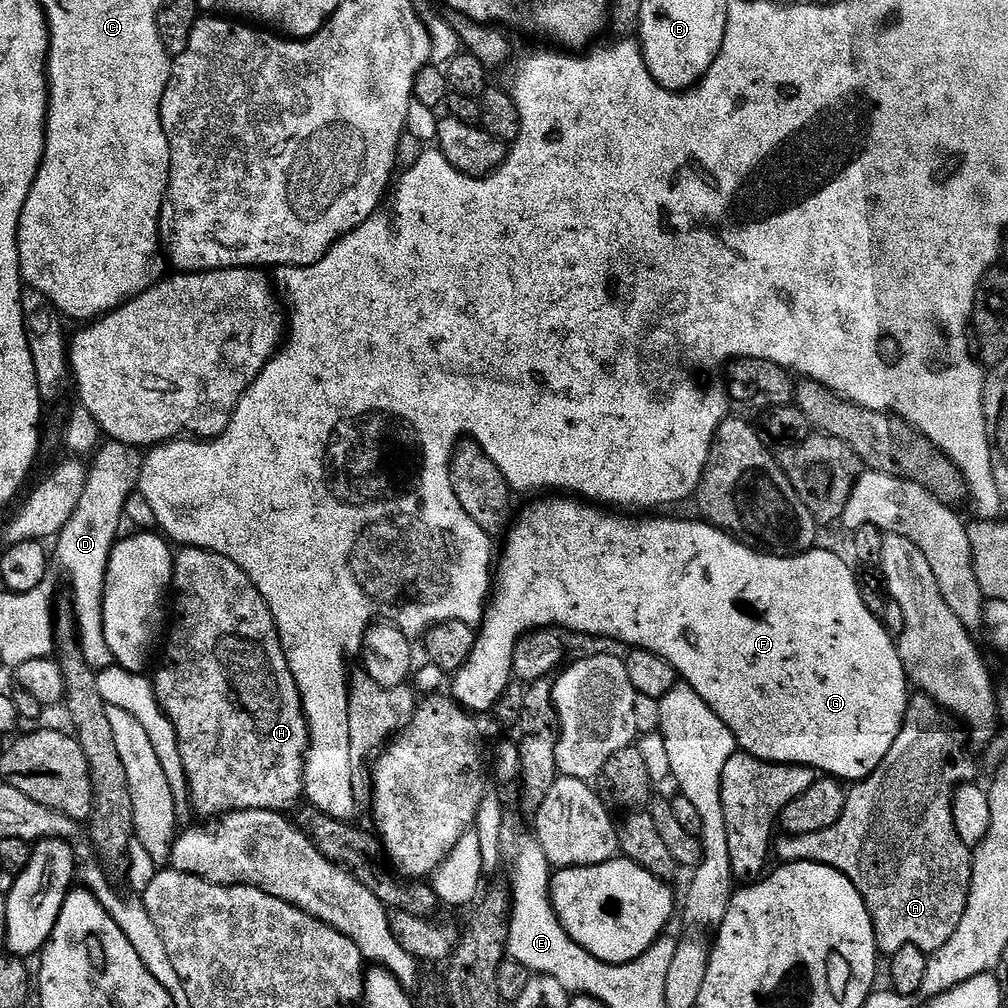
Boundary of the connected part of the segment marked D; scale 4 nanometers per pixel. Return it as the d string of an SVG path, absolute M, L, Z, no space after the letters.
M115 442L107 443L105 446L95 457L97 460L90 464L86 490L82 494L82 502L78 502L78 510L74 510L70 522L62 525L54 540L54 545L56 544L55 563L57 560L61 569L76 572L76 580L95 580L99 586L103 585L104 576L108 572L108 559L112 553L112 547L121 535L120 520L125 519L125 504L137 487L138 474L144 471L144 456L137 449Z

